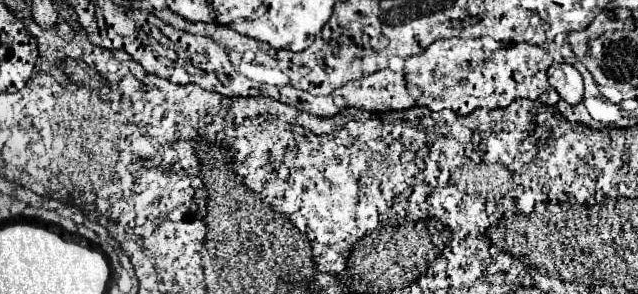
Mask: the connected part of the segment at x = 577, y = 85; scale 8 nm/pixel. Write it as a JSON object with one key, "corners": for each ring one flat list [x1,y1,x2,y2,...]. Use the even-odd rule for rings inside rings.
{"corners":[[552,64,548,68,550,86,568,102,578,104,584,94,584,80,582,74,572,64]]}

